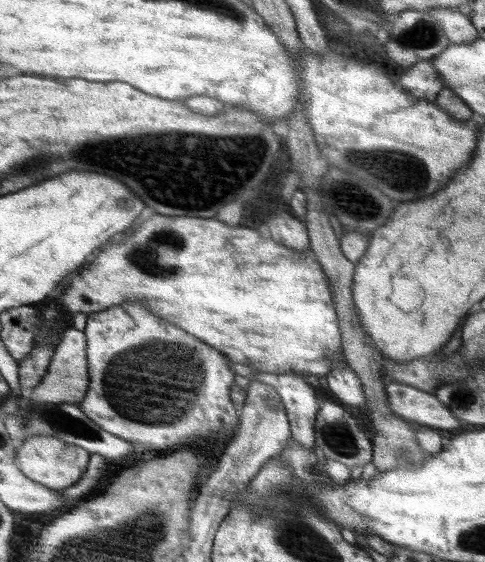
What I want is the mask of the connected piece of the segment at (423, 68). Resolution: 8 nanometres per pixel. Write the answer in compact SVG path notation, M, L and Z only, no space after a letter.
M427 59L407 68L407 73L401 77L399 85L411 95L419 99L435 100L437 94L444 88L443 79L433 67L432 60Z

